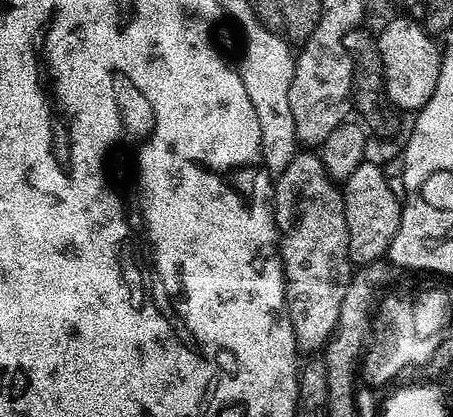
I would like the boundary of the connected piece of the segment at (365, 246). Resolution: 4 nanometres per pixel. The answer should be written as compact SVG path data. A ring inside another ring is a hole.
M370 159L363 160L356 171L344 183L344 196L346 198L346 226L348 227L348 256L355 266L371 265L373 261L381 261L390 252L390 244L400 227L402 218L402 201L388 187L387 177L382 173L381 164L373 165Z

